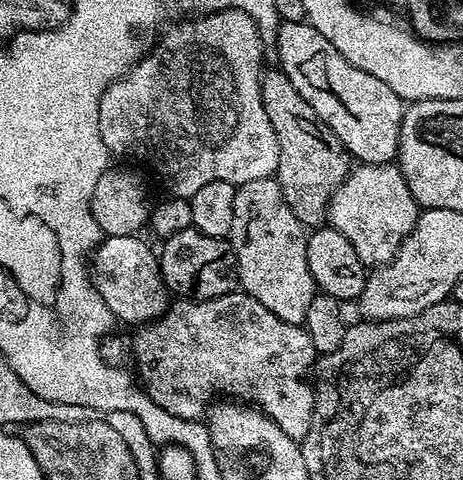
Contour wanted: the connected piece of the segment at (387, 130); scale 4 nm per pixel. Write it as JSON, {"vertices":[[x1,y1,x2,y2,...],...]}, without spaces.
{"vertices":[[308,21,282,22,277,30,275,53,281,61,280,70,358,163,384,166,396,159,405,106,403,99,391,92,383,80,375,80,371,72,355,68]]}

